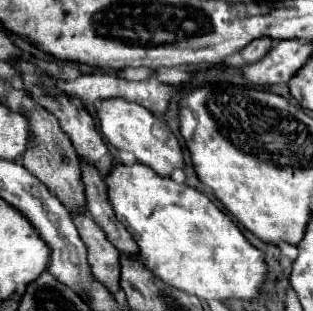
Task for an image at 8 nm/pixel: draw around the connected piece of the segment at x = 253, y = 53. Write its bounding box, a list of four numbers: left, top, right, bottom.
[239,38,273,64]

